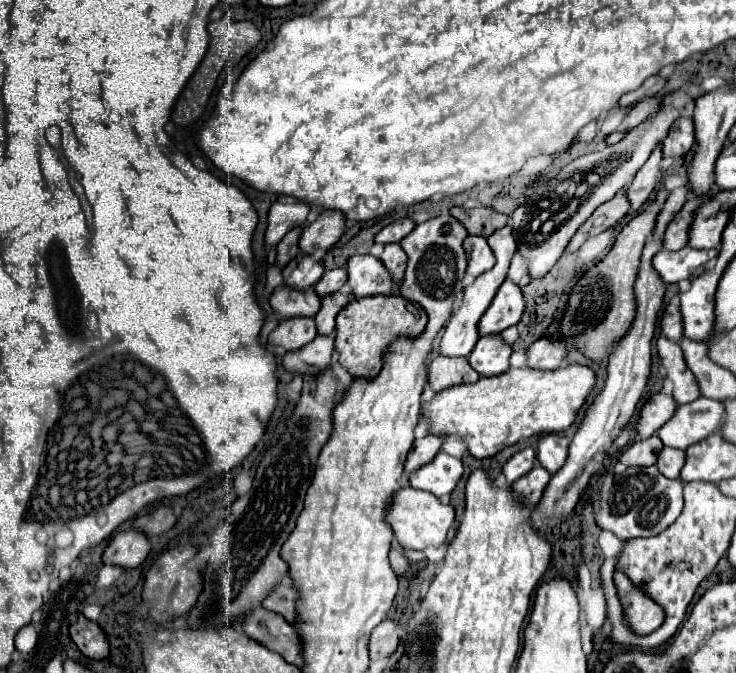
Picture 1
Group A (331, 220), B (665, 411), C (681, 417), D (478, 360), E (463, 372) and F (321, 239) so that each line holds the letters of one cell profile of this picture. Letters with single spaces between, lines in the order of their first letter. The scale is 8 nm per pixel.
A F
B
C
D
E

